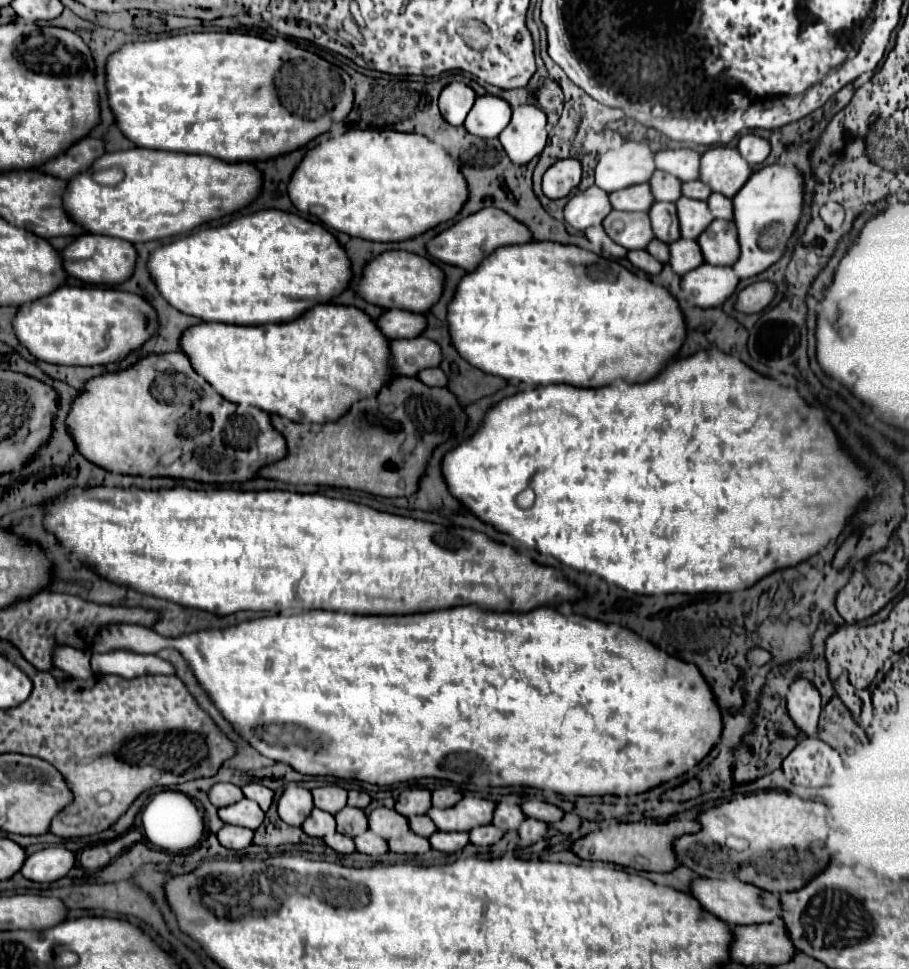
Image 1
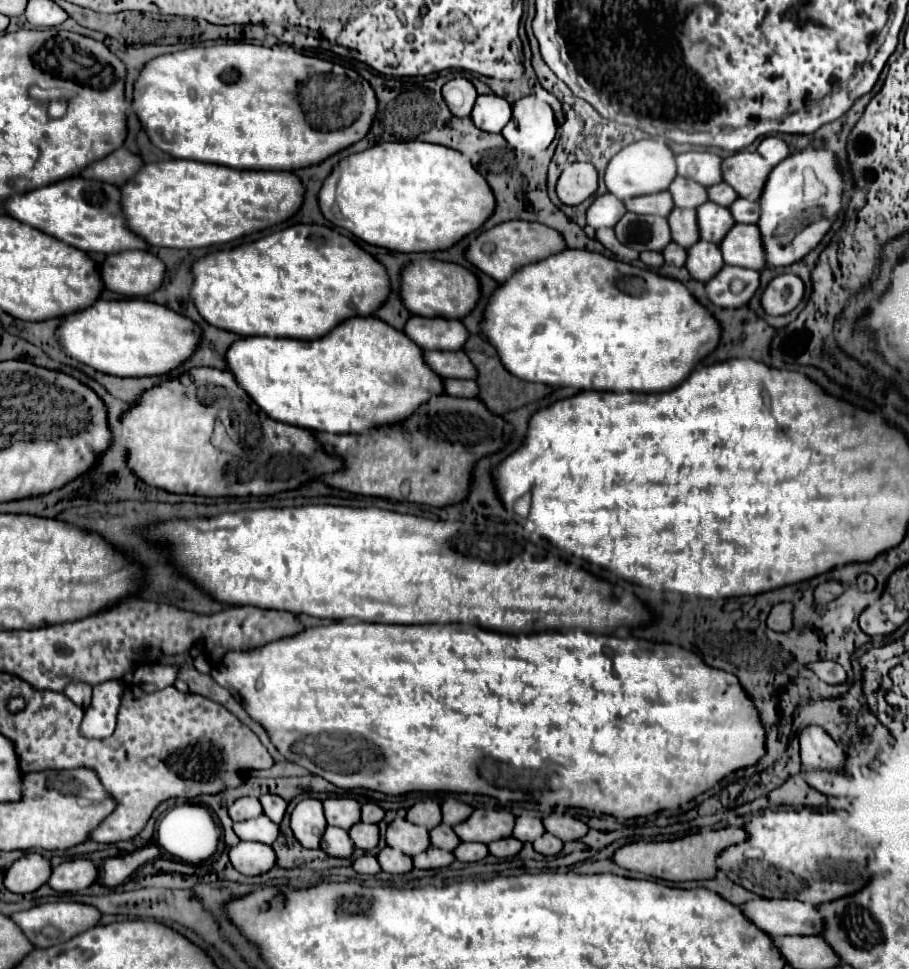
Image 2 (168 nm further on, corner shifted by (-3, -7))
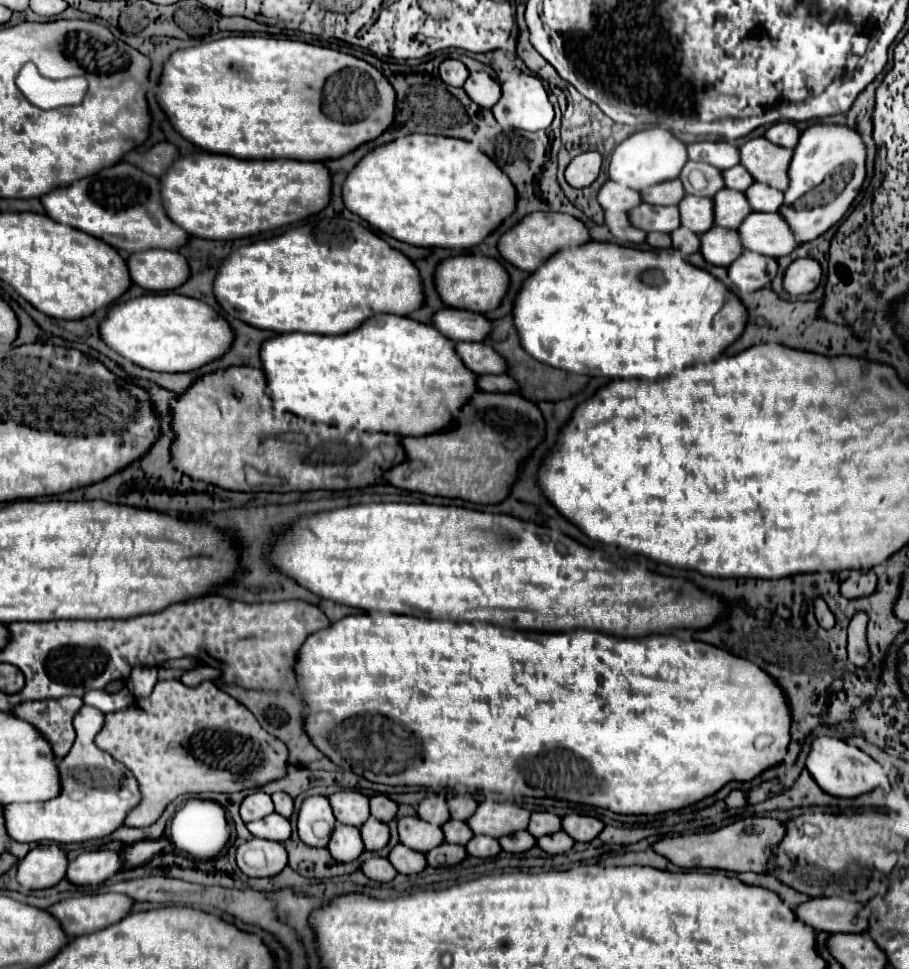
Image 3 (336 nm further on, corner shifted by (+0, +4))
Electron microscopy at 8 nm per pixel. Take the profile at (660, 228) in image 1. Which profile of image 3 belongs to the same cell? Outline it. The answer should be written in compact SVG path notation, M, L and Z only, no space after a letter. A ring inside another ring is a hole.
M685 195L677 207L679 207L679 215L681 215L681 225L685 229L691 229L697 235L711 229L711 225L713 225L711 199L697 197L697 195Z

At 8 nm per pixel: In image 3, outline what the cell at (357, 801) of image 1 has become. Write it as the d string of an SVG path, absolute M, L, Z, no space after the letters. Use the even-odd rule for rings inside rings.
M385 795L369 797L369 807L371 807L371 815L383 823L389 823L397 813L397 803Z

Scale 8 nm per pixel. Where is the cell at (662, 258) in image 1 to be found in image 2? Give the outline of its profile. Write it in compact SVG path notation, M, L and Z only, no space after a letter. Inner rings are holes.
M670 242L670 244L662 250L662 254L664 254L664 258L666 258L666 264L670 264L670 266L682 268L682 266L686 264L686 248L682 248L682 246L674 244L674 242Z

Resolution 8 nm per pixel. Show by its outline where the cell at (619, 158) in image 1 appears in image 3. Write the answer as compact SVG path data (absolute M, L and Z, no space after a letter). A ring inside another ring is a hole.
M653 125L635 131L615 147L609 163L609 177L625 187L643 191L651 185L657 185L659 181L677 179L685 163L687 163L687 145L681 143L671 131Z

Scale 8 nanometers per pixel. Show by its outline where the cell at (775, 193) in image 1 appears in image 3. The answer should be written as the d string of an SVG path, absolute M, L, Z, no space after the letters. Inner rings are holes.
M811 125L799 137L787 175L789 187L779 215L783 215L795 239L803 245L833 227L857 197L865 179L865 143L845 125Z

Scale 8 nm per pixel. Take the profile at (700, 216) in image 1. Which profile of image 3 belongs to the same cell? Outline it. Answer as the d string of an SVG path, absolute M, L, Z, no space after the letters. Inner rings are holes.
M721 189L713 197L713 215L715 215L715 225L725 227L725 229L737 229L739 221L751 213L751 207L747 205L747 199L743 197L741 191L731 191L731 189Z

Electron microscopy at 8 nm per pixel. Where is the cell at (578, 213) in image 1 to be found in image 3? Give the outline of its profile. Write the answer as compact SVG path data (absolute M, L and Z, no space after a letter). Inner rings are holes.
M605 181L605 185L599 189L597 193L597 201L603 209L615 209L615 211L623 211L623 209L633 209L635 205L641 203L641 197L637 191L623 187L615 181Z

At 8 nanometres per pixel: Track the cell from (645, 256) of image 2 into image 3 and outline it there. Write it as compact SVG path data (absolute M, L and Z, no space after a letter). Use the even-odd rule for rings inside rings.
M649 233L647 243L655 249L669 249L671 247L671 239L667 233Z

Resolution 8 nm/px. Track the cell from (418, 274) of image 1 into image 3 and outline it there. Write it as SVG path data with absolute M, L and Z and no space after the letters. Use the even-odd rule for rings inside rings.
M455 255L439 261L433 275L435 291L441 301L455 309L467 309L475 313L487 313L501 303L509 287L509 275L501 263L483 255Z

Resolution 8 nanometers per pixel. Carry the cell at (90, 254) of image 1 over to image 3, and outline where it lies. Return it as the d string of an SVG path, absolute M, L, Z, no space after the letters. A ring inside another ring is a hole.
M147 249L127 257L131 281L147 291L171 291L189 277L187 261L177 251Z

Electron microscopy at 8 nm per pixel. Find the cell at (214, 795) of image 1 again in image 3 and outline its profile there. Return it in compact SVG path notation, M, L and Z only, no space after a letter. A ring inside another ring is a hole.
M255 791L251 795L247 795L243 801L241 801L241 819L247 823L247 821L255 821L255 819L261 819L269 813L273 813L273 801L267 793L263 791Z

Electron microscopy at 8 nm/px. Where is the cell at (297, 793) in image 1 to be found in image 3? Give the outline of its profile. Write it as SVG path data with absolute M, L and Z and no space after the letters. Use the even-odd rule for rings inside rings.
M313 795L301 803L297 817L297 831L303 843L311 847L325 847L331 829L335 827L335 817L327 797Z

